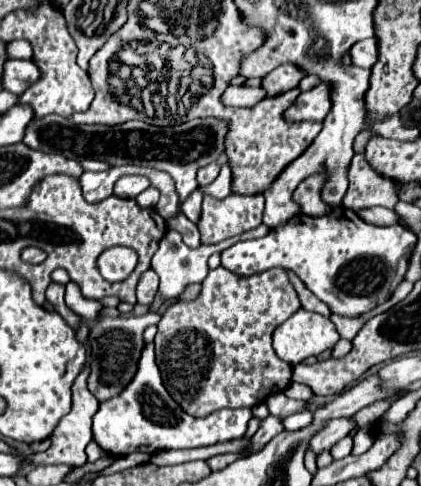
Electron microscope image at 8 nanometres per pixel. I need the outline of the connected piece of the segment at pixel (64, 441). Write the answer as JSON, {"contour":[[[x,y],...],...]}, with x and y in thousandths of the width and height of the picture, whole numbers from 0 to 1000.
{"contour":[[[209,745],[200,753],[200,765],[185,774],[185,782],[171,794],[171,848],[157,852],[138,872],[138,885],[124,889],[119,897],[119,922],[109,930],[81,934],[76,938],[76,955],[95,959],[95,955],[166,955],[166,959],[195,959],[204,955],[204,914],[219,905],[219,856],[233,844],[233,823],[223,823],[219,807],[204,798],[204,765],[209,765]]]}

